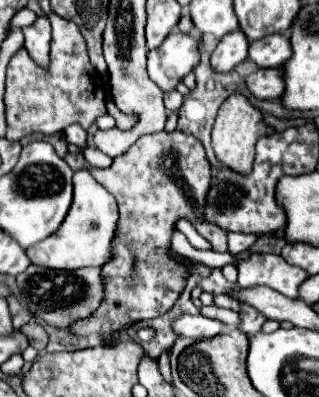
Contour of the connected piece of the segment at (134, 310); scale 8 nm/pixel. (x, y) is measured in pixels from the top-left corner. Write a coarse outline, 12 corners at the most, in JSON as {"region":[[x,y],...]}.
{"region":[[182,131],[144,135],[96,169],[118,201],[106,297],[80,335],[164,315],[190,274],[166,251],[204,225],[210,163]]}

